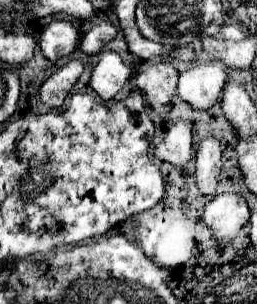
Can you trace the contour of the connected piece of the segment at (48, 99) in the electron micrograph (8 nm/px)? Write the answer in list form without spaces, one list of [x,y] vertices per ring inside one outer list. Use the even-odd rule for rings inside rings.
[[[70,60],[66,66],[62,66],[54,76],[50,76],[42,84],[40,102],[48,108],[60,108],[82,72],[84,72],[82,62],[80,60]]]

